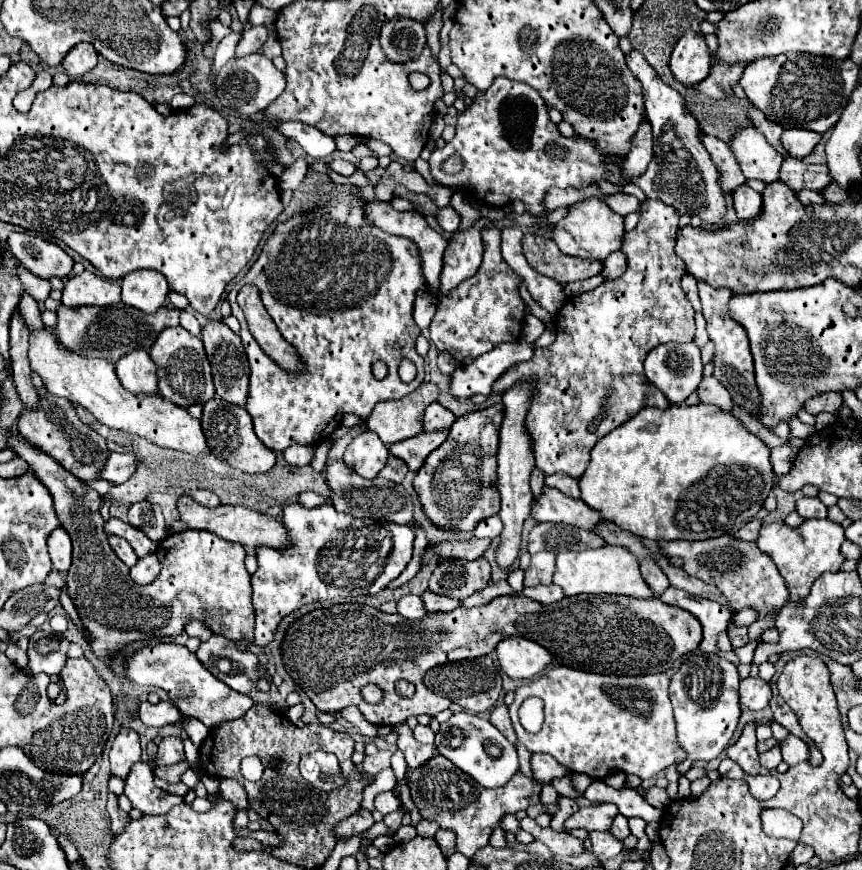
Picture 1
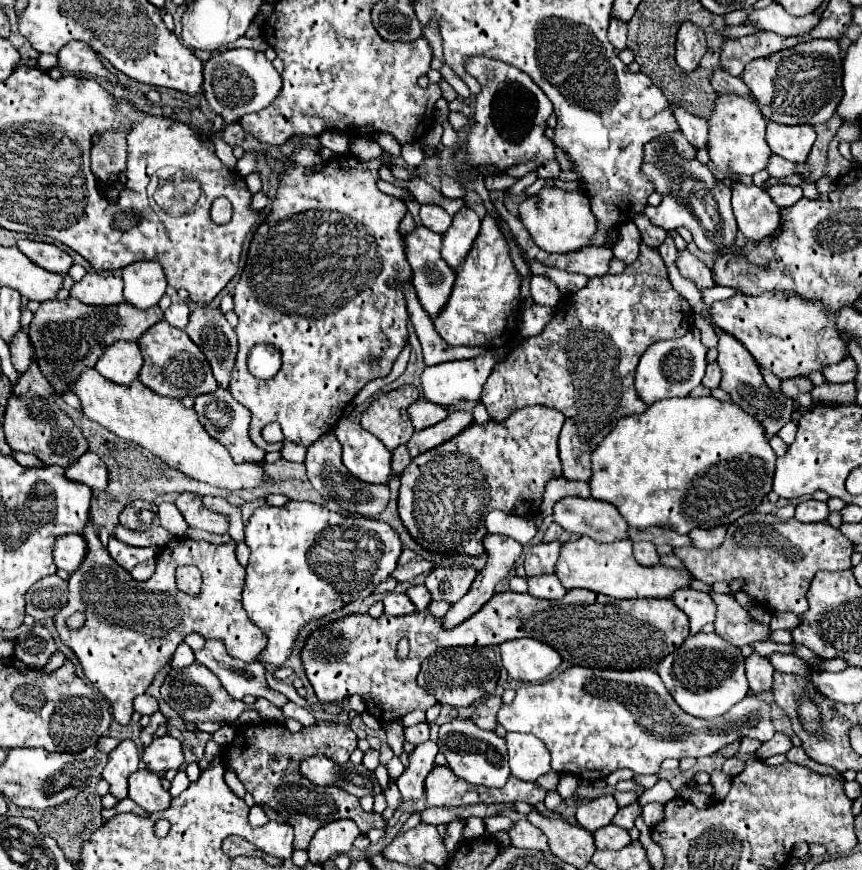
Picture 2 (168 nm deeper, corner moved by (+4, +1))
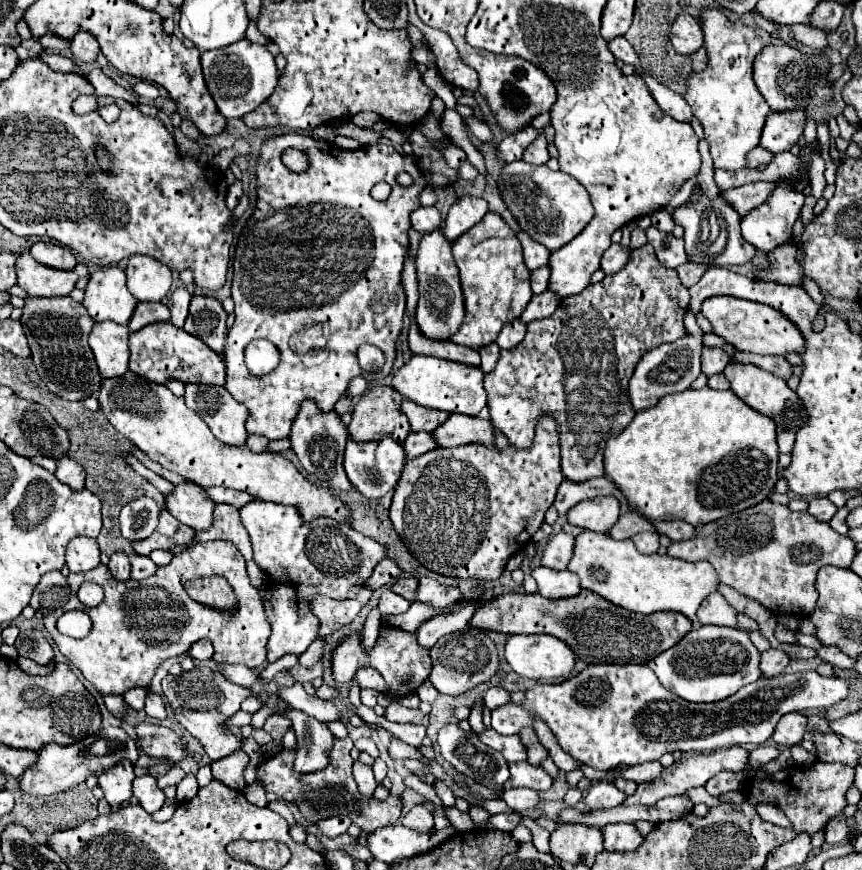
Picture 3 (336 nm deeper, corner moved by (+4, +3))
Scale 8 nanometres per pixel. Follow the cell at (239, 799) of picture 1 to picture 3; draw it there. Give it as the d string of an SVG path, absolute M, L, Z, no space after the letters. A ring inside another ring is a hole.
M236 750L236 752L228 754L226 758L212 762L214 780L226 784L228 788L244 790L244 786L246 786L244 768L246 768L246 764L248 764L248 754L242 750Z

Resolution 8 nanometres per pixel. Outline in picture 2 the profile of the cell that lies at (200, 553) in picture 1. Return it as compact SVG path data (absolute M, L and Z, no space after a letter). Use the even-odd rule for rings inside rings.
M88 518L88 524L82 528L82 536L86 540L86 556L80 568L70 574L70 598L56 616L56 628L64 644L78 656L86 678L112 704L112 716L118 724L130 724L134 712L132 700L146 692L154 674L190 632L222 640L228 654L244 662L254 662L266 646L266 636L250 622L242 608L242 584L246 572L234 556L234 542L212 544L206 540L174 538L156 556L154 576L146 582L136 582L100 544L92 518ZM188 564L202 572L202 588L198 596L188 596L176 586L176 568ZM76 612L82 612L86 622L82 628L70 630L66 620Z

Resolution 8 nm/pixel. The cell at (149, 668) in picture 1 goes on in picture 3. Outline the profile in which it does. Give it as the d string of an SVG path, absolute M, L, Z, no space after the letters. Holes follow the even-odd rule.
M198 664L194 670L182 672L179 676L166 676L162 680L162 692L176 720L202 744L210 760L224 758L226 754L242 749L243 742L226 728L226 722L240 710L242 700L252 696L248 688L226 680L204 664Z

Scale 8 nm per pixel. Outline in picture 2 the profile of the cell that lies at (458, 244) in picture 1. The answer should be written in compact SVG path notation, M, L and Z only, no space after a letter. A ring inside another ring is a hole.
M464 206L452 220L452 226L446 230L444 246L442 246L442 258L446 264L450 264L452 270L456 270L468 256L468 252L474 246L474 240L480 230L480 218L478 214Z

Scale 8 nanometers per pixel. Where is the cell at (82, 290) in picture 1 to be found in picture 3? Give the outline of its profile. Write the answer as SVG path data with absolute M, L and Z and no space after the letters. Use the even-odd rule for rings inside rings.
M102 268L90 274L84 292L84 308L94 320L114 320L128 324L138 300L126 288L126 274L122 268Z

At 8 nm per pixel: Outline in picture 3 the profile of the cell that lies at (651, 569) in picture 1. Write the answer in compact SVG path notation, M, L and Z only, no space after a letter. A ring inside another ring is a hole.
M640 532L632 536L632 542L642 554L654 554L658 550L658 538L660 538L658 532Z

